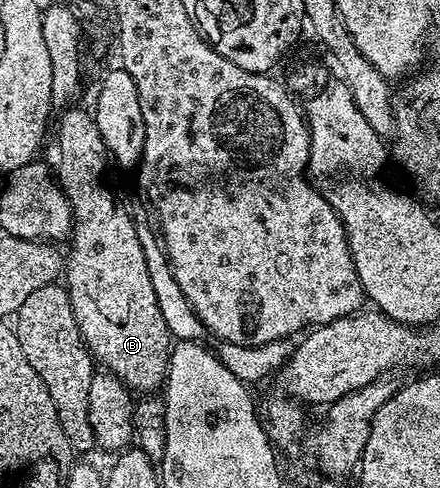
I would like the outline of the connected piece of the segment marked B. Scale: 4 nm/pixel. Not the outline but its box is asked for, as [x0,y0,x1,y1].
[56,109,172,395]

